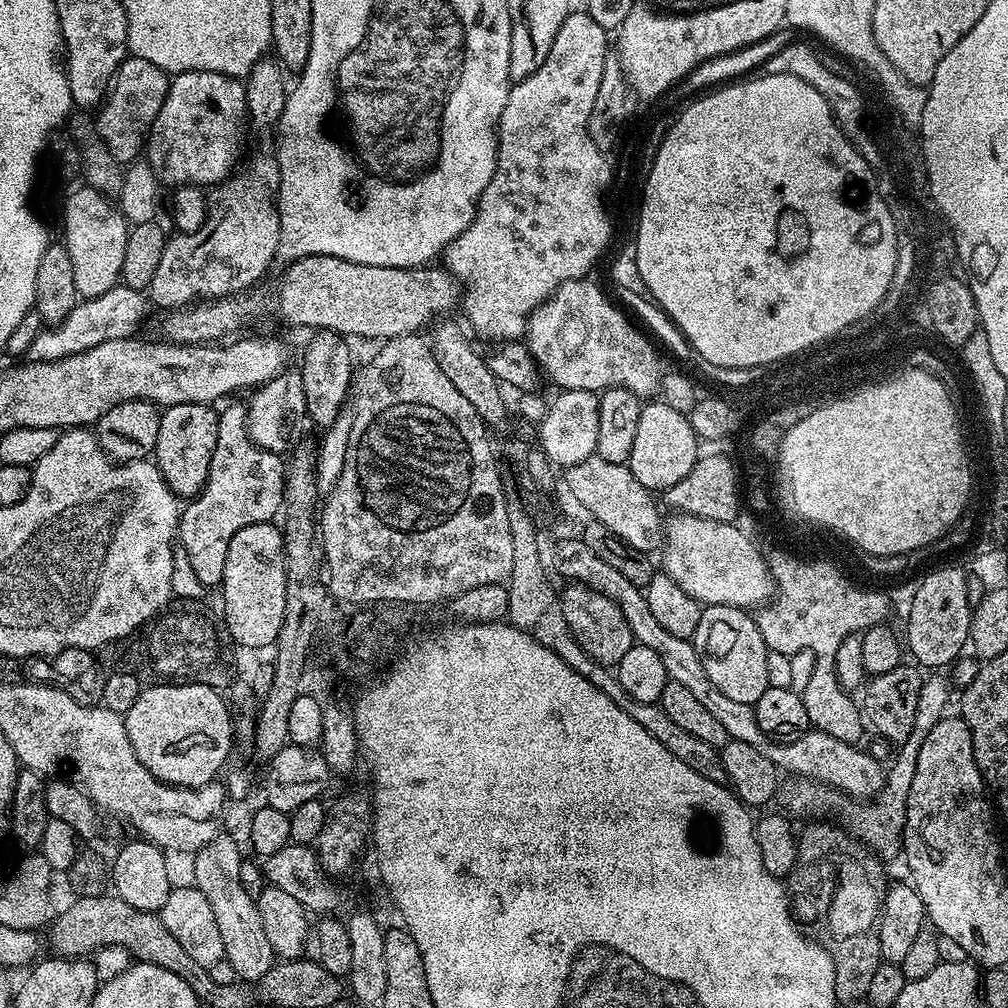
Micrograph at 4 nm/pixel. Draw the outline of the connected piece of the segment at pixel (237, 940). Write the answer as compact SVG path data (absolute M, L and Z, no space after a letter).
M227 834L216 836L206 846L194 853L192 876L194 887L206 894L206 902L210 902L210 910L214 910L214 918L218 921L218 930L222 933L224 959L234 966L237 977L249 982L259 982L262 974L266 974L274 963L274 953L266 938L266 930L262 930L262 918L256 909L256 901L246 890L242 890L240 877L240 848Z

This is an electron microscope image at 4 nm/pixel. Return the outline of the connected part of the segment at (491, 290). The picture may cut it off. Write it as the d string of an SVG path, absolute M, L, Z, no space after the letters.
M583 10L569 12L566 22L558 26L558 34L554 38L554 46L550 46L550 54L546 54L546 62L538 66L534 74L530 74L525 80L517 80L509 87L506 110L502 110L498 139L496 142L496 169L494 178L490 178L490 186L480 195L476 204L476 217L454 238L442 253L443 267L455 278L457 285L462 289L462 308L464 304L464 316L468 319L467 327L473 333L485 336L492 342L516 342L525 335L528 327L528 317L543 300L547 300L558 286L562 286L567 280L578 280L589 275L588 271L596 264L596 259L604 252L608 239L612 236L614 221L605 218L601 199L609 191L614 180L613 165L608 165L608 156L601 151L591 140L588 133L591 111L594 110L594 102L598 93L599 82L602 79L602 70L605 62L610 57L610 36L594 18L590 18Z

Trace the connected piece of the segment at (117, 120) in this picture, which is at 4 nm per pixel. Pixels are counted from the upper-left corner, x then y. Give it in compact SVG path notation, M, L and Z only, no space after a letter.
M129 54L118 66L115 76L110 81L110 87L99 105L95 125L110 154L121 166L128 166L131 160L136 160L139 156L141 159L154 118L158 118L158 110L162 110L162 102L166 102L169 83L169 73L154 66L154 62L146 62L146 58Z

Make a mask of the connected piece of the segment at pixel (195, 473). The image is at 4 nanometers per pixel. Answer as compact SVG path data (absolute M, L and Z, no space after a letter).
M179 404L160 413L154 463L178 498L199 496L208 481L210 458L218 442L218 412L210 404Z

